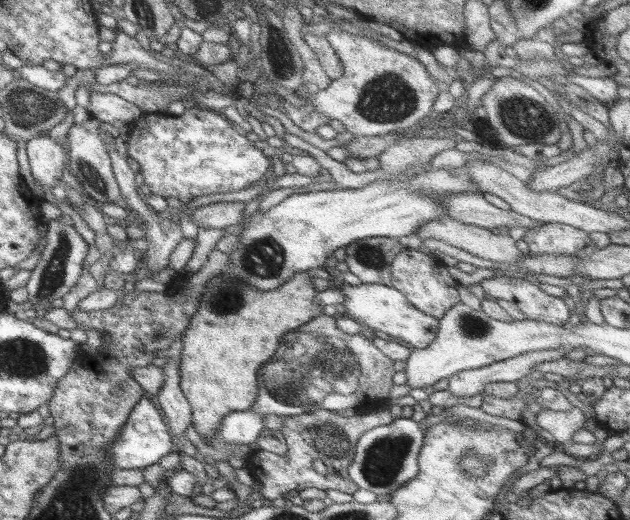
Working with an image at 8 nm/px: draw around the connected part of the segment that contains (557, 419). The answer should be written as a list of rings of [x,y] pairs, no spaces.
[[[578,407],[568,411],[554,411],[545,409],[536,416],[542,430],[546,430],[555,438],[555,448],[561,449],[564,444],[572,444],[574,432],[578,432],[585,422],[584,414]]]

